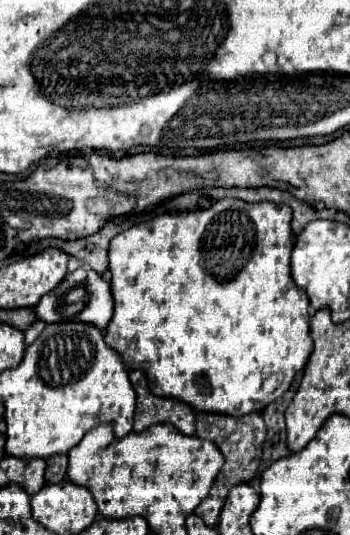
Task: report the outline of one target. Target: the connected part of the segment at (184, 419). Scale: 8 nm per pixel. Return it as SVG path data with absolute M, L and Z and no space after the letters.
M141 370L129 372L129 378L137 394L133 432L143 432L153 424L171 424L185 436L195 434L195 416L187 404L175 398L161 398L151 394L147 386L147 376Z

